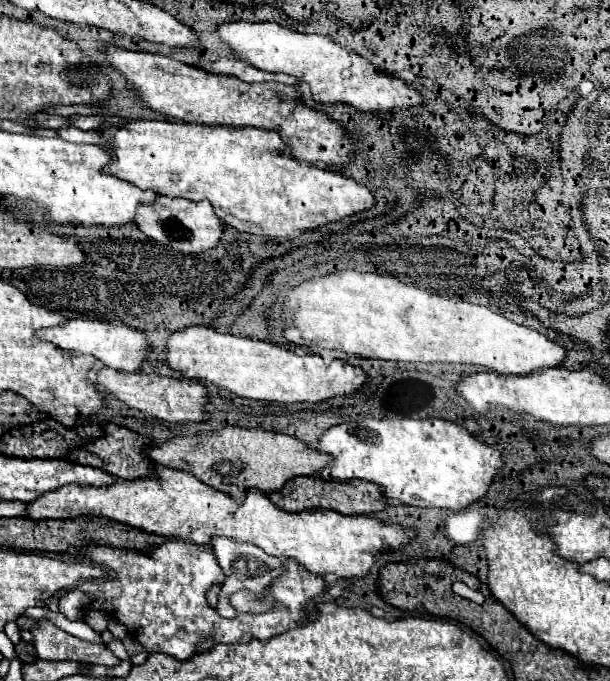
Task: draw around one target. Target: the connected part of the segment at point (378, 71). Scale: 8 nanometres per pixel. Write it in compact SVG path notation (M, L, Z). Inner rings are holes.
M232 22L220 24L220 38L240 56L244 62L252 64L264 72L282 72L296 76L298 80L310 84L314 100L322 104L344 102L364 112L392 112L408 110L422 106L422 94L400 78L390 76L380 66L358 56L350 48L340 46L338 42L318 36L318 34L300 34L292 28L280 26L276 22Z

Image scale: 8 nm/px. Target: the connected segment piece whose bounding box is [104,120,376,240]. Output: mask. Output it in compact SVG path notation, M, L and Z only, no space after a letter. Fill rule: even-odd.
M132 120L130 124L122 126L122 128L114 128L114 126L104 126L104 136L112 140L112 160L110 164L104 168L106 174L112 174L120 180L126 180L130 184L136 184L138 188L142 190L154 190L158 194L164 194L164 196L170 196L170 198L188 198L192 202L200 202L200 200L210 200L210 204L214 206L214 212L216 216L240 230L240 232L248 232L248 234L256 234L256 236L266 236L266 238L286 238L286 240L294 240L296 236L300 236L302 232L310 232L310 230L318 230L320 226L328 226L328 224L334 224L334 222L340 222L342 218L346 216L352 216L352 214L358 214L362 210L370 210L376 200L374 200L374 194L354 182L352 178L344 178L342 174L334 174L330 170L322 170L318 166L312 166L312 164L300 164L292 154L290 154L290 148L288 144L280 138L278 132L270 132L270 130L260 130L260 128L226 128L226 126L204 126L204 124L188 124L188 122L168 122L168 120ZM178 176L178 180L174 182L172 178Z

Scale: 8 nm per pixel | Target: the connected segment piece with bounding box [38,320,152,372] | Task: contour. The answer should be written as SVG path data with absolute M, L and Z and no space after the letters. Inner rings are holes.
M70 320L66 326L40 330L38 336L42 340L56 344L62 350L74 350L74 352L90 354L90 356L98 358L104 366L116 368L116 370L126 370L126 372L138 372L142 368L142 362L148 360L148 354L152 350L152 346L148 344L146 336L140 330L128 328L124 324L116 326L116 324L100 322L100 320L92 320L92 322L90 320Z

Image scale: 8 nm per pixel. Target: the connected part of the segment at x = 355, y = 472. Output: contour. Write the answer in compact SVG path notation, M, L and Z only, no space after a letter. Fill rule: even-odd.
M426 418L426 420L352 420L330 428L320 440L318 450L334 456L334 464L324 468L320 476L324 480L338 480L350 482L352 478L368 480L378 486L384 486L386 496L400 500L404 504L418 502L418 508L448 508L460 512L468 508L472 502L480 500L498 472L502 470L504 462L498 450L474 438L462 424L454 424L440 418Z

